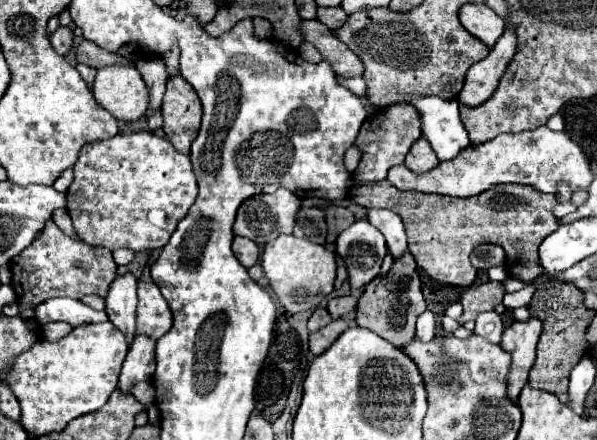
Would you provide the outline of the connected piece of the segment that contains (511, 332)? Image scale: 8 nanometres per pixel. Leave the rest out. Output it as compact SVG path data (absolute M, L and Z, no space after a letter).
M532 317L528 321L514 321L502 335L502 349L512 355L512 367L508 375L508 393L516 401L522 387L528 383L528 371L534 365L536 345L542 333L542 321Z

